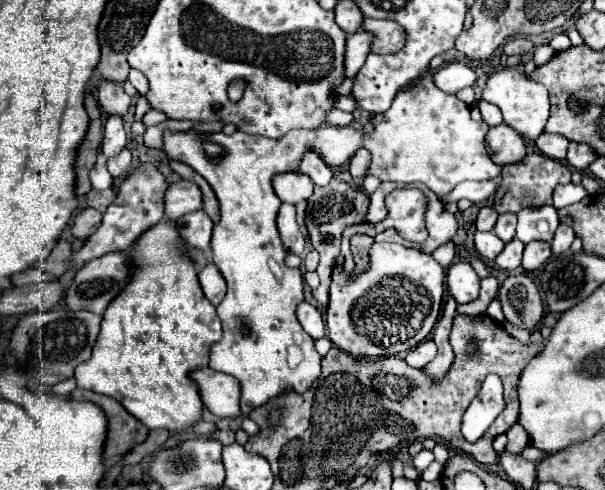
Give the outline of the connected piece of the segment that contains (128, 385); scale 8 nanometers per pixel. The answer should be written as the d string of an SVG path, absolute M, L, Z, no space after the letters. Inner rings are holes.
M160 222L140 236L134 250L130 250L134 264L132 280L104 312L92 358L76 368L76 382L80 388L112 396L146 428L168 430L170 436L184 434L202 418L204 404L190 372L208 366L210 348L222 338L222 324L216 308L206 300L198 284L198 266L180 248L184 248L184 244L174 222Z

